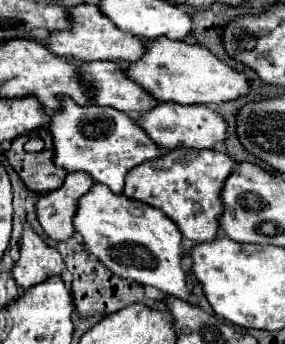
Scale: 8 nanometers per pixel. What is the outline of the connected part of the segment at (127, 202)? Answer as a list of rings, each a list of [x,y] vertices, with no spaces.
[[[96,184],[80,198],[74,226],[76,232],[82,234],[88,252],[120,278],[134,280],[142,286],[154,286],[182,300],[190,298],[188,272],[182,270],[182,258],[186,254],[182,248],[182,232],[162,210],[126,196],[116,196],[108,186]]]

